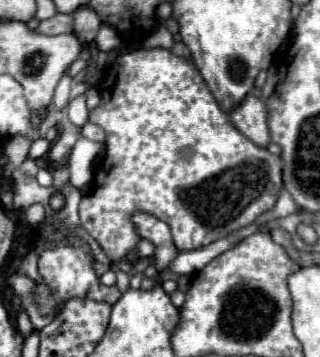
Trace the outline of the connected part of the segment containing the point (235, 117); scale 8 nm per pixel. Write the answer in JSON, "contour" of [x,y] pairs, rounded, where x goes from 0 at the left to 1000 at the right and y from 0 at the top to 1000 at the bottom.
{"contour":[[[772,266],[759,277],[759,289],[741,305],[716,311],[709,322],[734,345],[734,356],[797,406],[809,406],[809,412],[841,406],[847,373],[841,373],[841,350],[834,350],[834,305],[809,272]]]}

